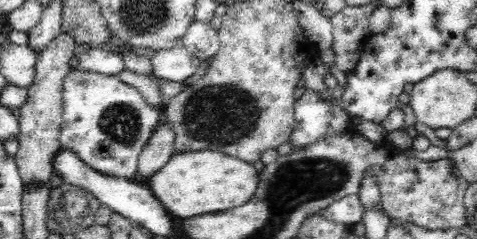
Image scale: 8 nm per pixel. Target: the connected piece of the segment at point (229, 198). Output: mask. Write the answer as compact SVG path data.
M205 149L175 153L161 170L155 172L147 180L143 180L142 183L149 187L154 197L161 202L170 214L186 219L199 217L200 214L205 213L220 213L244 205L254 195L259 182L259 175L260 173L253 167L253 164L243 162L225 153Z

